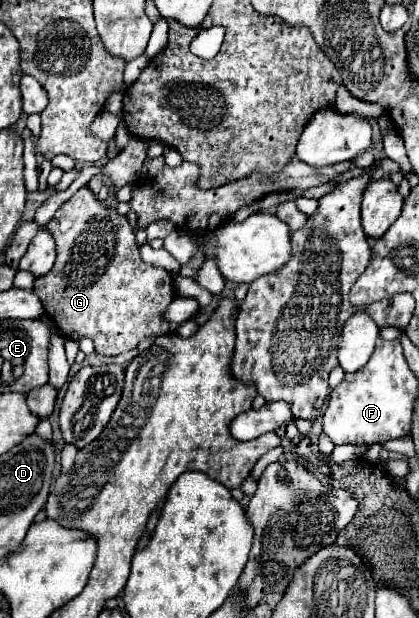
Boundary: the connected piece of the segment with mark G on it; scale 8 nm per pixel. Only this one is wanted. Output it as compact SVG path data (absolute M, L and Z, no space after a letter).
M89 184L61 204L43 228L55 238L57 260L47 276L35 280L33 292L41 298L61 336L89 338L99 354L117 356L135 350L141 340L169 330L161 312L175 296L173 276L165 268L141 260L139 244L129 242L127 216L101 204Z

